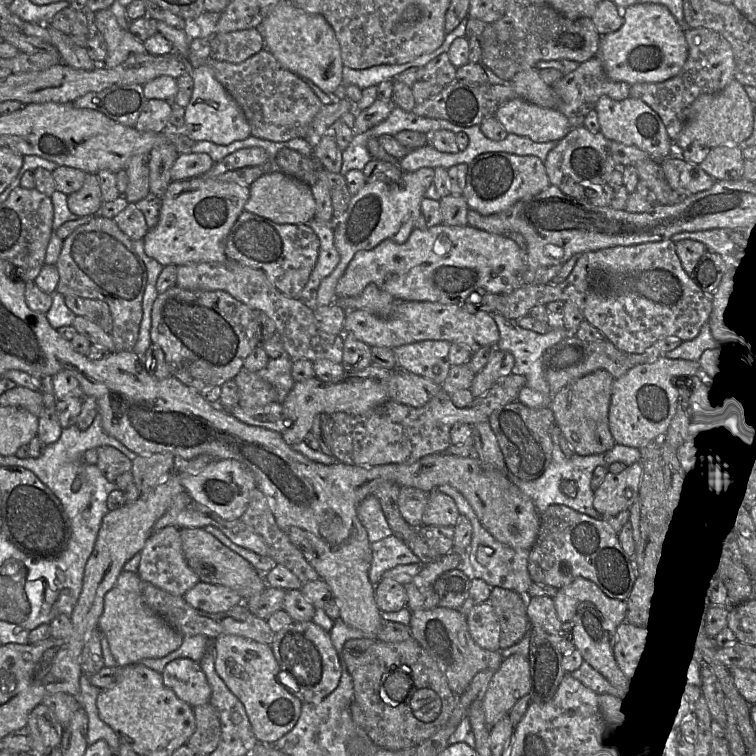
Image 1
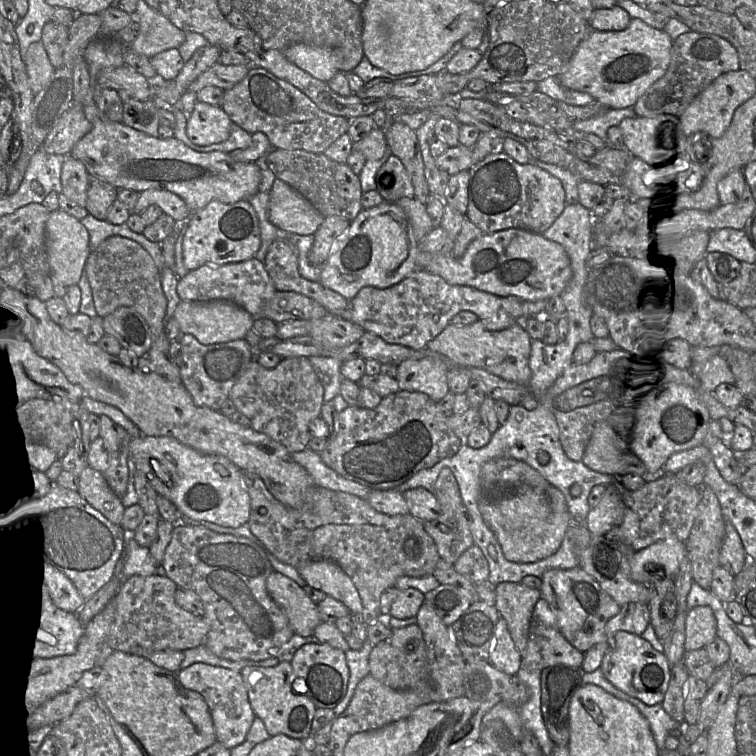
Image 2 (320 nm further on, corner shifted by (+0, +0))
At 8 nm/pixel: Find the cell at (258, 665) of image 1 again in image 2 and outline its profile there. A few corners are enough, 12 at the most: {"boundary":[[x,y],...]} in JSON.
{"boundary":[[290,662],[240,675],[270,736],[303,739],[317,708],[293,691]]}

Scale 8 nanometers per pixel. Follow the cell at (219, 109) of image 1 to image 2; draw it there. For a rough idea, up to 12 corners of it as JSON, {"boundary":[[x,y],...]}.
{"boundary":[[197,102],[187,118],[191,143],[226,141],[230,117],[220,106]]}

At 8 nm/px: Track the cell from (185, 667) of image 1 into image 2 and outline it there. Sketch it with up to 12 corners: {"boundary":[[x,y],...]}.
{"boundary":[[206,663],[177,672],[202,695],[217,741],[241,744],[256,717],[239,672]]}

